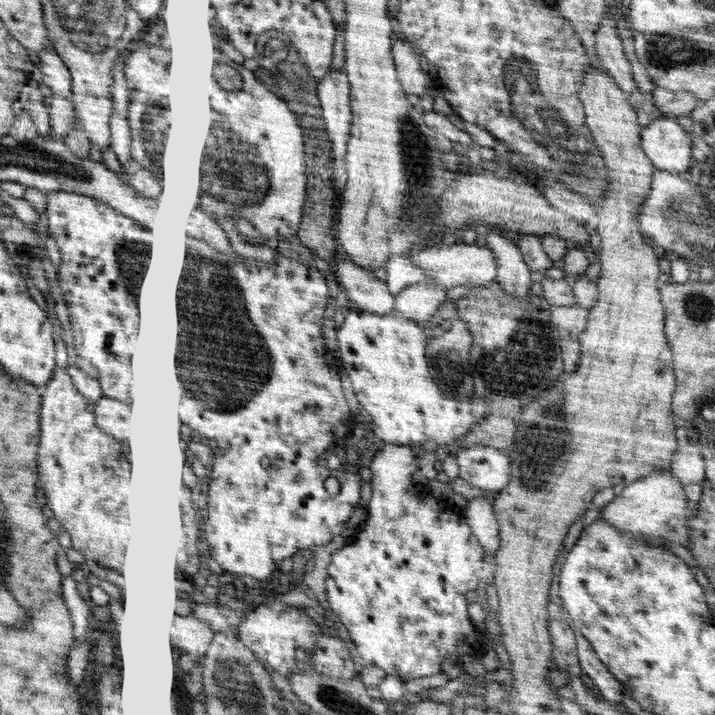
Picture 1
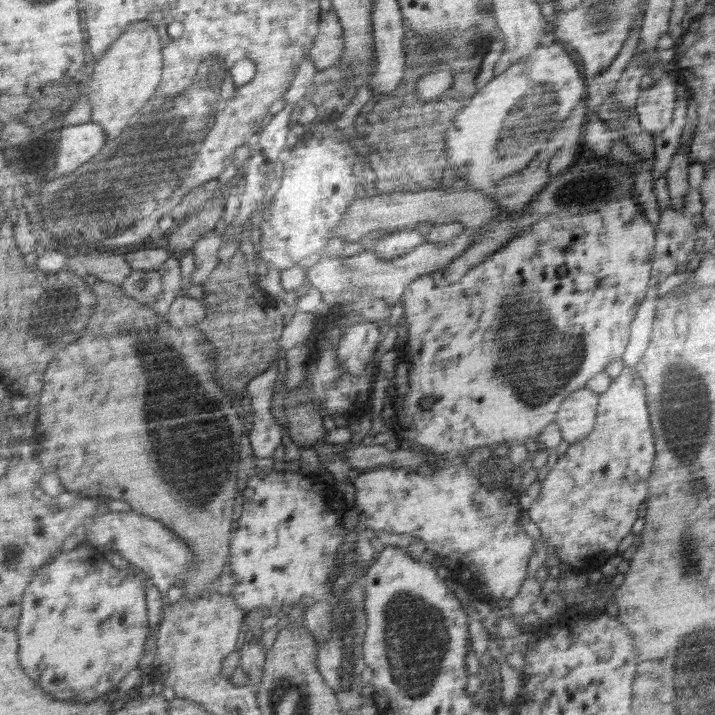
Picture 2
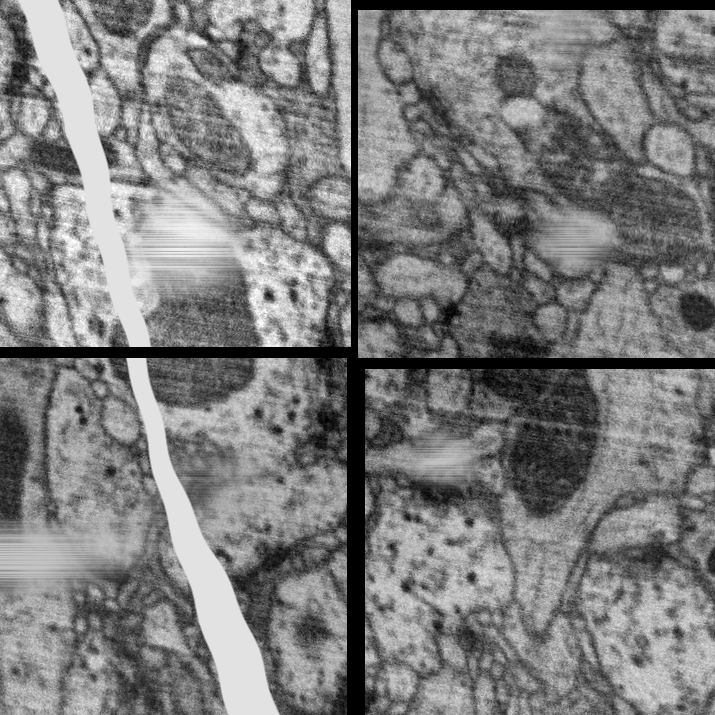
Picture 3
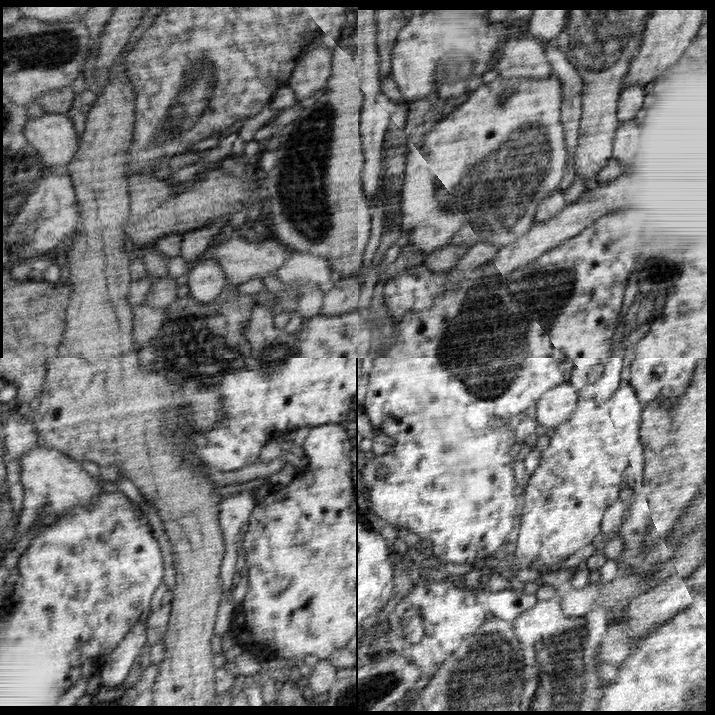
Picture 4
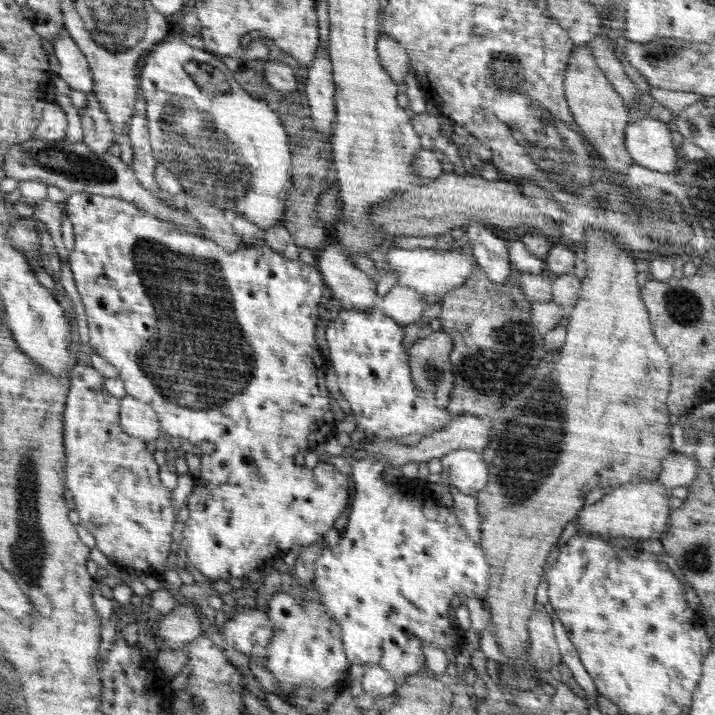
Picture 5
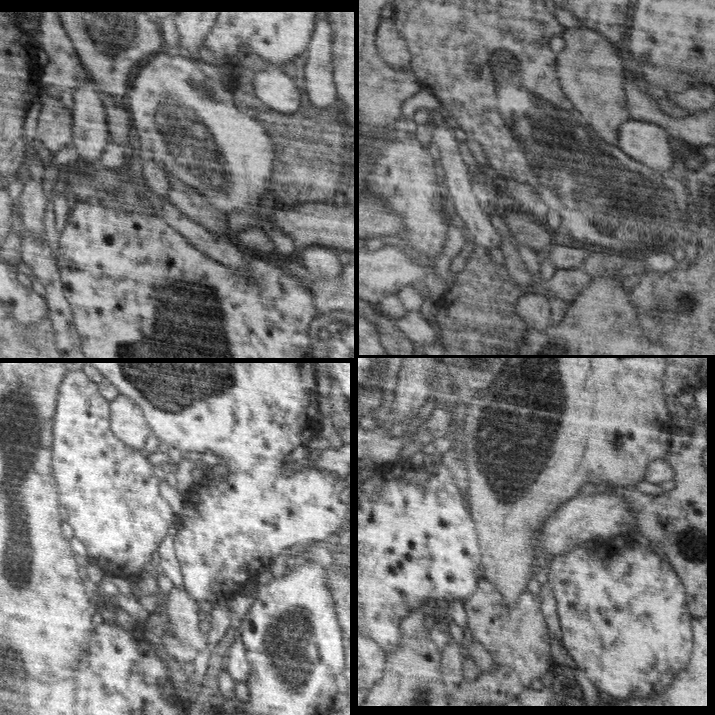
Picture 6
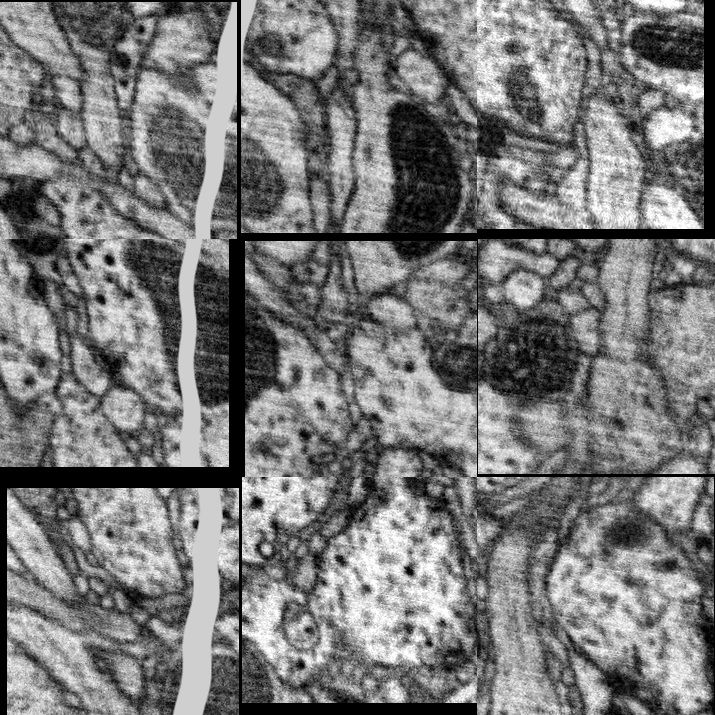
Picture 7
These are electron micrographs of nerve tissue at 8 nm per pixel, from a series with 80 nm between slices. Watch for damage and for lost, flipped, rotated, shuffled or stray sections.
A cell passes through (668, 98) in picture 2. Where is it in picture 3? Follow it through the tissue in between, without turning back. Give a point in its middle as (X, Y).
(35, 112)

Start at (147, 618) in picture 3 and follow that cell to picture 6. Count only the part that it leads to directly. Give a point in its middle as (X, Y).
(183, 610)

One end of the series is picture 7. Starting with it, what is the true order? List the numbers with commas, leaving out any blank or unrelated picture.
7, 4, 1, 5, 3, 6, 2

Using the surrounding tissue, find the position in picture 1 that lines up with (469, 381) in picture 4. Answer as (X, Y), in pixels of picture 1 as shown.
(244, 395)

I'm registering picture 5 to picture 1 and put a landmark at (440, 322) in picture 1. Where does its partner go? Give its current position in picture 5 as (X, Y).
(427, 322)

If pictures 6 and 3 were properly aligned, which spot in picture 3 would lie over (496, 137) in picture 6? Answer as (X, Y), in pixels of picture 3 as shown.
(504, 147)

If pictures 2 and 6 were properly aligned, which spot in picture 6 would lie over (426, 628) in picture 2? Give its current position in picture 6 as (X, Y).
(280, 633)

